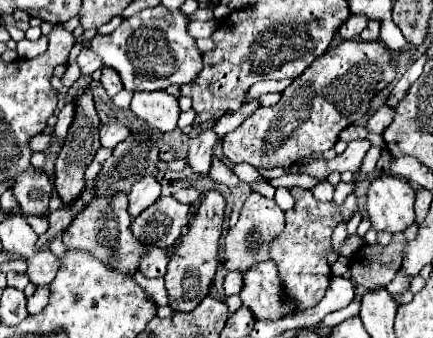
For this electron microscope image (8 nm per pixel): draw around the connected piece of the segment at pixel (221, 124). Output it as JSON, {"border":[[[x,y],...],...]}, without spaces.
{"border":[[[254,101],[254,103],[248,103],[248,105],[242,105],[242,109],[240,111],[236,111],[236,113],[228,113],[228,115],[224,115],[222,119],[218,119],[216,123],[214,123],[214,127],[212,127],[212,131],[218,135],[218,139],[222,139],[226,133],[230,133],[230,131],[234,131],[244,119],[246,119],[246,115],[250,115],[252,111],[256,111],[260,105]]]}

